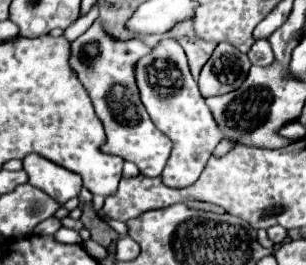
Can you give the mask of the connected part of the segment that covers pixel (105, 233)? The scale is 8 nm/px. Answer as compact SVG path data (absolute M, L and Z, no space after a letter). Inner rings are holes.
M81 203L81 207L83 207L81 221L85 223L85 229L91 231L91 239L95 239L97 243L101 243L103 247L109 247L111 243L115 243L115 241L119 239L117 231L113 231L107 223L103 223L103 221L93 213L91 203L87 203L87 205Z

